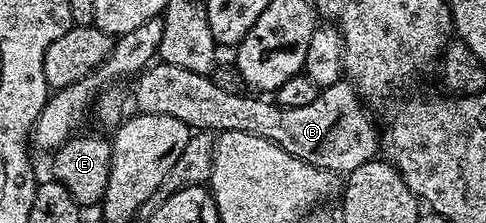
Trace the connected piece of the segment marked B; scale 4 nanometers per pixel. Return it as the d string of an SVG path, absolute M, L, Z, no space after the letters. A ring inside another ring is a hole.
M164 63L150 64L134 80L138 80L133 85L133 101L137 104L136 112L171 115L188 125L193 131L220 131L221 133L243 131L247 135L259 135L263 139L283 147L283 151L334 175L347 175L351 171L355 171L355 167L372 161L378 156L378 126L373 126L374 118L367 112L356 89L349 84L348 80L342 79L333 85L324 86L318 92L317 97L311 99L311 103L307 103L303 107L287 107L285 109L261 95L250 95L248 92L245 92L246 94L232 93L231 90L216 85L212 79L212 76L197 74L195 71L189 71L181 66Z

